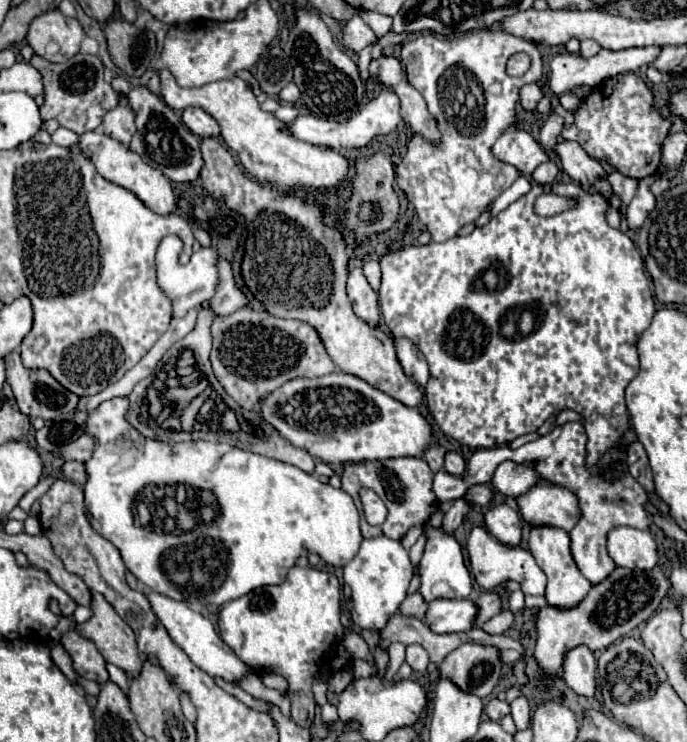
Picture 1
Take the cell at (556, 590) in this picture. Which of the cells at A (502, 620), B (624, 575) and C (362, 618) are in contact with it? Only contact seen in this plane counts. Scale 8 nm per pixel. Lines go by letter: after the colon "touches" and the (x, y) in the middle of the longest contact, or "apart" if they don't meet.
A: apart
B: touches (573, 605)
C: apart

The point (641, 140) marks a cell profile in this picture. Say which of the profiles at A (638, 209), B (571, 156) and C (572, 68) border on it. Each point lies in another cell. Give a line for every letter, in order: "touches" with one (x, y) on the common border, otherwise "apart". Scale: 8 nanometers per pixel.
A: touches (648, 175)
B: touches (586, 151)
C: touches (612, 76)

